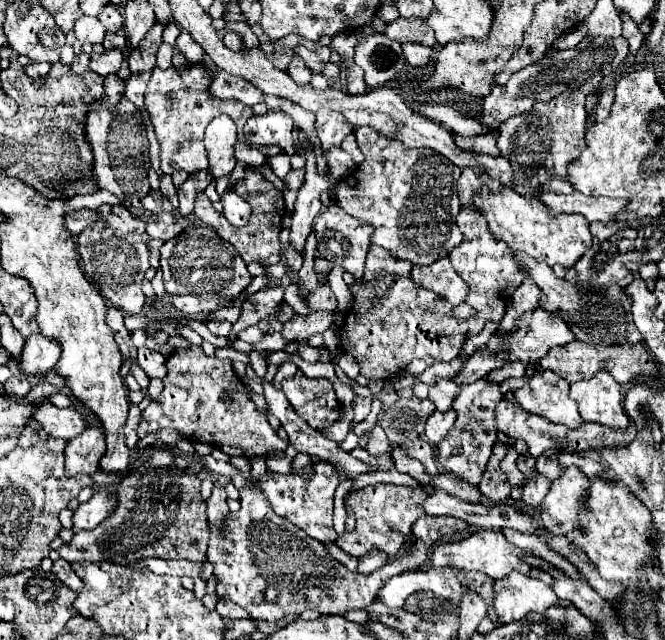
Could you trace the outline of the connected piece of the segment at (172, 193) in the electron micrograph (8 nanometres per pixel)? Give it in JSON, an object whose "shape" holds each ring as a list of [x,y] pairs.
{"shape":[[[171,175],[160,176],[160,189],[159,191],[167,196],[172,206],[177,209],[179,207],[179,201],[177,196],[177,189],[175,188]]]}

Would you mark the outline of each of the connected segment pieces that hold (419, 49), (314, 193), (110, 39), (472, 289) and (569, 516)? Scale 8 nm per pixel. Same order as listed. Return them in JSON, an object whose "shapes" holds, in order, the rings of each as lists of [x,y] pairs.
{"shapes":[[[[401,43],[401,49],[403,49],[403,55],[405,55],[405,61],[411,65],[411,67],[419,67],[419,69],[427,69],[429,65],[429,59],[433,55],[433,49],[429,47],[423,47],[419,43]]],[[[299,145],[301,153],[307,159],[307,175],[305,175],[305,185],[297,193],[295,201],[295,211],[293,211],[293,225],[291,225],[291,247],[299,253],[305,251],[305,241],[307,235],[313,229],[315,217],[321,213],[321,203],[319,195],[323,191],[329,191],[329,177],[321,177],[315,169],[315,153],[313,145]]],[[[119,31],[119,33],[107,33],[103,45],[105,45],[105,49],[113,49],[113,47],[117,47],[117,49],[125,51],[125,49],[127,49],[127,39],[123,37],[121,31]]],[[[459,191],[459,197],[463,201],[463,209],[457,215],[457,225],[465,233],[465,239],[449,253],[449,259],[453,269],[469,285],[469,295],[465,297],[465,303],[477,309],[477,314],[467,320],[467,337],[473,337],[483,329],[487,321],[499,321],[503,317],[507,301],[511,299],[513,291],[523,283],[525,275],[521,273],[513,253],[509,253],[509,247],[493,237],[485,217],[477,209],[473,209],[473,191]]],[[[570,466],[551,483],[547,497],[541,503],[541,523],[553,535],[565,535],[579,526],[578,514],[581,495],[589,487],[587,475]]]]}

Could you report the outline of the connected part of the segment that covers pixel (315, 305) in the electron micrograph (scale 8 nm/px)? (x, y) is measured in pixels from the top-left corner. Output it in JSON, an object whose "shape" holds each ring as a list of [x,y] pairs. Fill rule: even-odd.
{"shape":[[[321,285],[317,291],[313,291],[307,297],[307,305],[311,311],[335,311],[337,309],[337,299],[329,285]]]}

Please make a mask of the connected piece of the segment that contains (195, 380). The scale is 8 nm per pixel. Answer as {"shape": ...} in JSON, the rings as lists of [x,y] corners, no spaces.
{"shape":[[[189,345],[181,353],[167,357],[167,369],[169,373],[163,379],[165,389],[141,413],[137,429],[141,439],[159,429],[181,429],[183,437],[213,443],[213,447],[221,447],[231,457],[261,457],[265,461],[273,451],[285,451],[289,447],[289,439],[281,439],[249,399],[249,391],[235,375],[231,359],[219,361],[217,357],[205,355],[201,347]]]}

